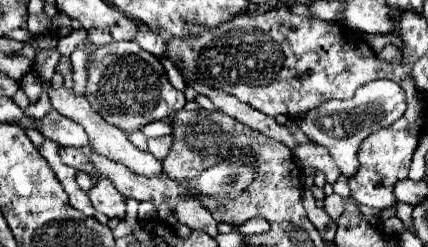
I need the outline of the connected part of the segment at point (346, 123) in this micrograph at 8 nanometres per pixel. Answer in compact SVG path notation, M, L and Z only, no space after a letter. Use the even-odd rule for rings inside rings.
M381 78L361 86L357 90L357 96L353 96L351 100L343 100L343 102L331 100L313 112L307 112L301 120L295 120L295 122L311 140L325 146L335 158L335 164L341 170L341 174L351 178L359 170L357 152L363 140L369 134L393 124L397 118L403 116L403 112L405 112L405 92L401 90L399 84Z

